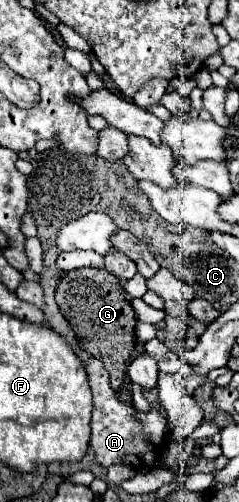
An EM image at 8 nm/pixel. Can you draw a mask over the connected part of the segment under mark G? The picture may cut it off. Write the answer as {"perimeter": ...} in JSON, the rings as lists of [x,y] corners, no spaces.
{"perimeter":[[[78,268],[68,272],[56,288],[56,304],[60,306],[70,328],[74,330],[80,348],[104,362],[114,390],[118,390],[126,376],[126,368],[136,342],[136,314],[130,302],[122,296],[118,282],[120,280],[106,268]]]}

